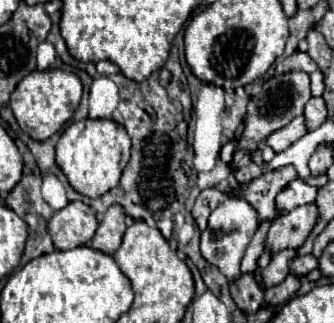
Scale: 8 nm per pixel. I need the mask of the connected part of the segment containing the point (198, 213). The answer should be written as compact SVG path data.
M207 188L207 190L203 190L203 192L197 196L191 214L193 214L193 218L195 218L197 226L199 226L199 230L205 230L205 228L207 228L207 218L209 218L209 214L223 202L223 198L227 198L227 196L225 196L223 192L219 192L217 188Z

